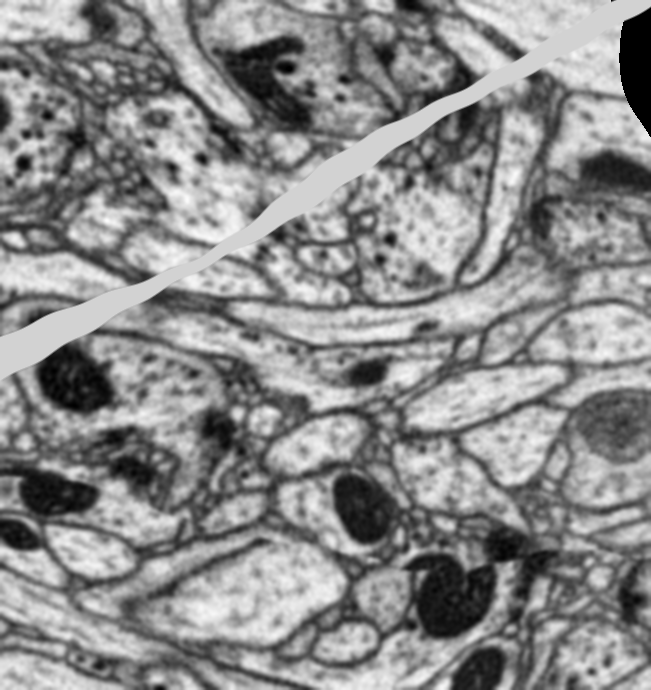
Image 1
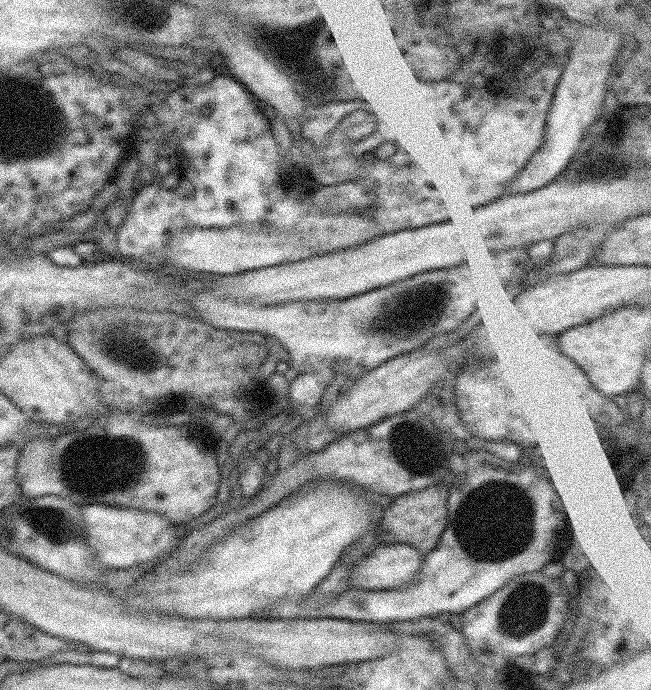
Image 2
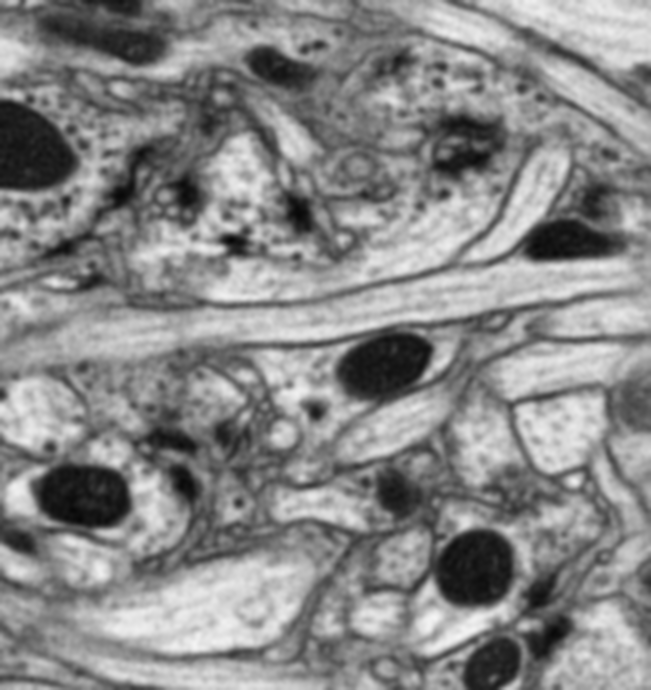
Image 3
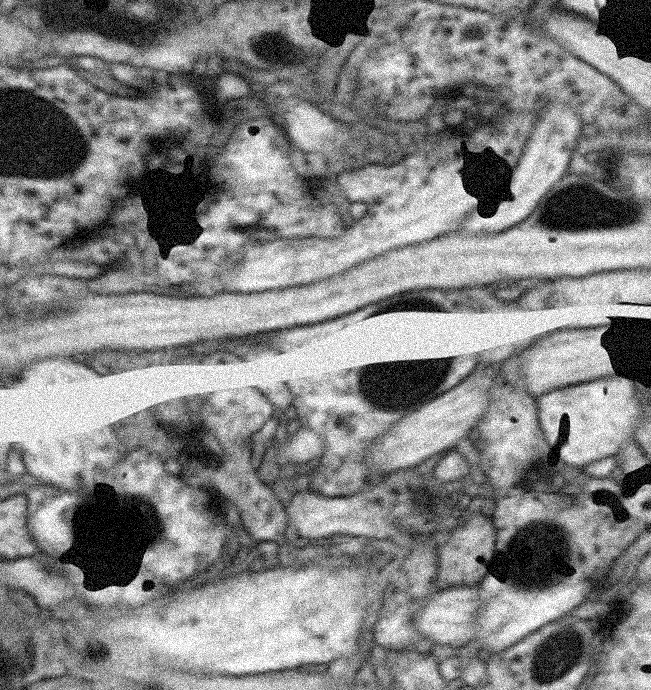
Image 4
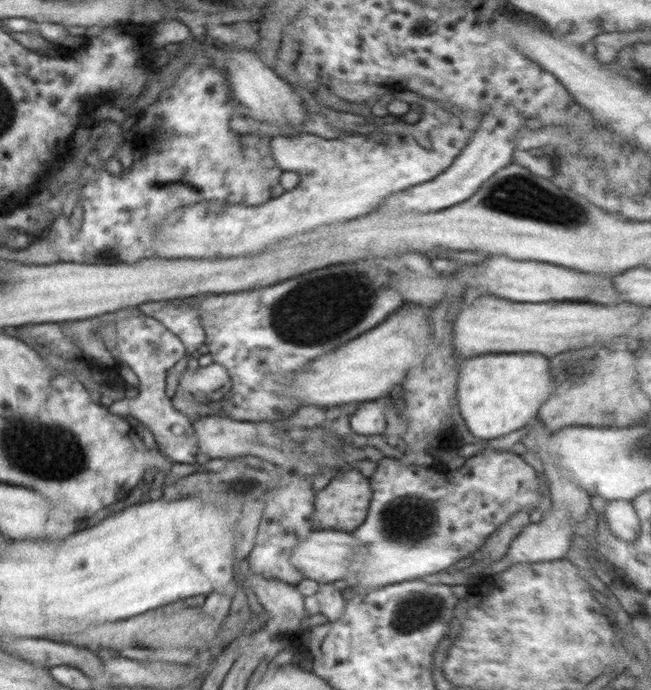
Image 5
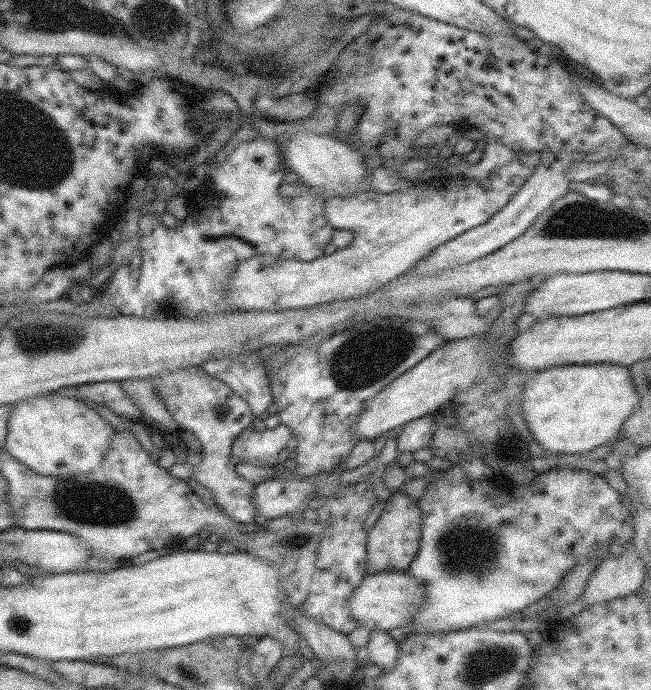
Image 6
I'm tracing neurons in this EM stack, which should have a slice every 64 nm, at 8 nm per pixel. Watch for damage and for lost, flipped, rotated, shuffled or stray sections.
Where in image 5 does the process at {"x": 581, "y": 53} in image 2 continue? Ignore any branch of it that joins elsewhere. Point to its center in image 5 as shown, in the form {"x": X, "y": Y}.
{"x": 493, "y": 147}

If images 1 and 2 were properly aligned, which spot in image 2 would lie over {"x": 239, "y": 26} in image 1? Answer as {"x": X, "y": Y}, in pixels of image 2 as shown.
{"x": 285, "y": 8}

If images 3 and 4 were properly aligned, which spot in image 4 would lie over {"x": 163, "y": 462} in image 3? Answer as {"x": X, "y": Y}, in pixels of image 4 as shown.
{"x": 191, "y": 480}

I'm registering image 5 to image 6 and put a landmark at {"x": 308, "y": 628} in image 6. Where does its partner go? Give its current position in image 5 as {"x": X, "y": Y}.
{"x": 255, "y": 580}

